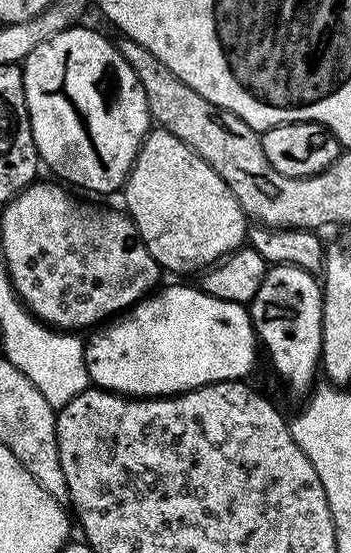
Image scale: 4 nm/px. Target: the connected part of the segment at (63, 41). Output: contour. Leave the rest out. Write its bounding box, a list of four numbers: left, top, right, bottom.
[21,26,152,193]

